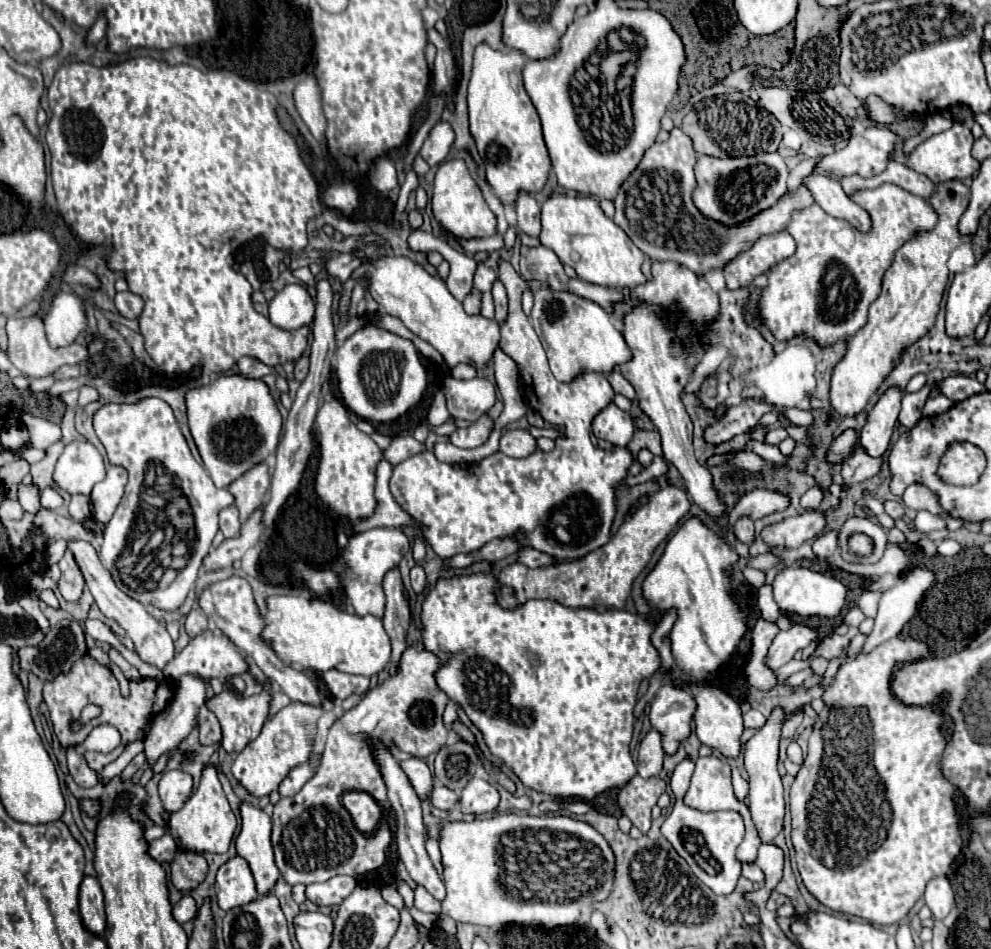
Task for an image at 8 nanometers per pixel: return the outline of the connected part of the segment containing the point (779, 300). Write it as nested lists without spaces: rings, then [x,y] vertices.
[[[883,184],[872,190],[860,190],[850,196],[852,200],[867,209],[871,213],[872,221],[875,221],[875,228],[870,234],[860,234],[854,226],[850,226],[846,220],[834,218],[818,204],[812,204],[800,212],[794,212],[788,232],[796,240],[796,252],[778,262],[768,272],[768,286],[764,288],[764,294],[760,298],[760,316],[764,318],[766,326],[772,330],[772,334],[778,340],[790,340],[796,334],[806,334],[814,338],[820,346],[830,346],[840,340],[848,340],[852,334],[856,334],[868,318],[868,306],[878,298],[882,276],[886,268],[890,266],[894,252],[898,246],[902,246],[906,240],[914,236],[918,230],[930,230],[936,224],[934,210],[922,200],[920,196],[914,196],[894,184]]]

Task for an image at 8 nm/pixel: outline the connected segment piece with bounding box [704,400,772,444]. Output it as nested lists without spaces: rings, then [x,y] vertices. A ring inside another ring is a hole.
[[[746,400],[742,406],[732,406],[728,408],[726,416],[720,418],[714,426],[710,426],[704,432],[704,438],[712,444],[720,444],[730,440],[732,436],[746,432],[750,428],[754,428],[758,424],[758,420],[770,412],[772,406],[766,402],[754,402],[754,400]]]

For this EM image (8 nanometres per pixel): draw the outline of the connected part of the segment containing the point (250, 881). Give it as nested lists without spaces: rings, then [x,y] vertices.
[[[236,856],[220,866],[216,874],[216,896],[222,910],[230,910],[258,898],[252,872],[244,858]]]

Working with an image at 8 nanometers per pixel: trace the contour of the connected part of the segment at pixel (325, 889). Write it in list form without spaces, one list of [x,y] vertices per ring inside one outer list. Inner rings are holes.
[[[334,876],[320,884],[306,886],[306,898],[318,906],[336,906],[352,894],[358,880],[352,876]]]

